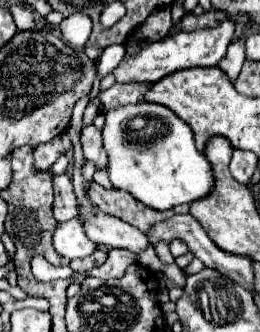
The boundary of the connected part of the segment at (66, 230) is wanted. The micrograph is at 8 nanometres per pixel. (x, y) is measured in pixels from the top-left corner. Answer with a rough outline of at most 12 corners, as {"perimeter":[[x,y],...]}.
{"perimeter":[[77,218],[59,224],[53,248],[73,260],[89,256],[97,246],[85,236]]}

